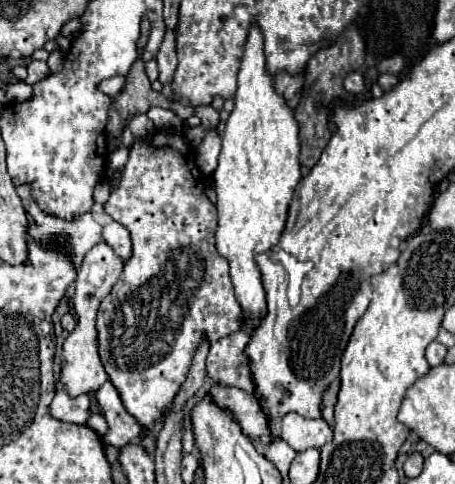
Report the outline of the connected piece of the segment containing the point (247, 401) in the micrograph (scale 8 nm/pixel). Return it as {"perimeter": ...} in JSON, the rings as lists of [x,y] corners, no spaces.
{"perimeter":[[[212,383],[208,393],[218,407],[228,411],[236,419],[236,423],[252,441],[260,441],[262,445],[270,443],[272,437],[268,429],[268,419],[254,395],[222,383]]]}

